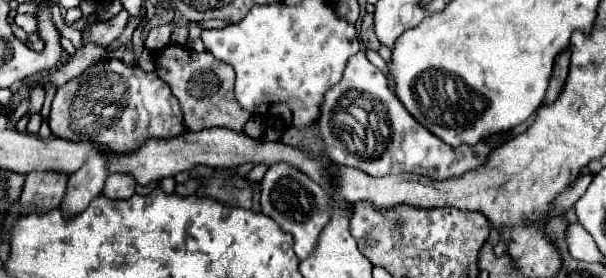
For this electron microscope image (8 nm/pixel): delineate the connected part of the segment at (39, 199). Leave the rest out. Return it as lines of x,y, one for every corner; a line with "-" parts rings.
31,171
27,173
21,193
21,213
49,211
61,205
67,191
69,175
55,171

